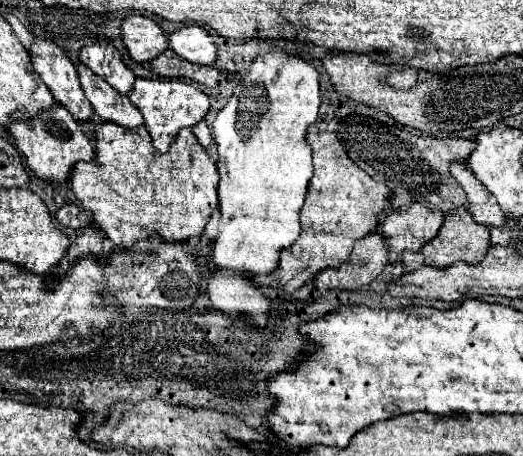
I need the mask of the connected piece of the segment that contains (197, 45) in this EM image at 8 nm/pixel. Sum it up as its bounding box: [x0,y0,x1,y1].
[169,24,217,64]

